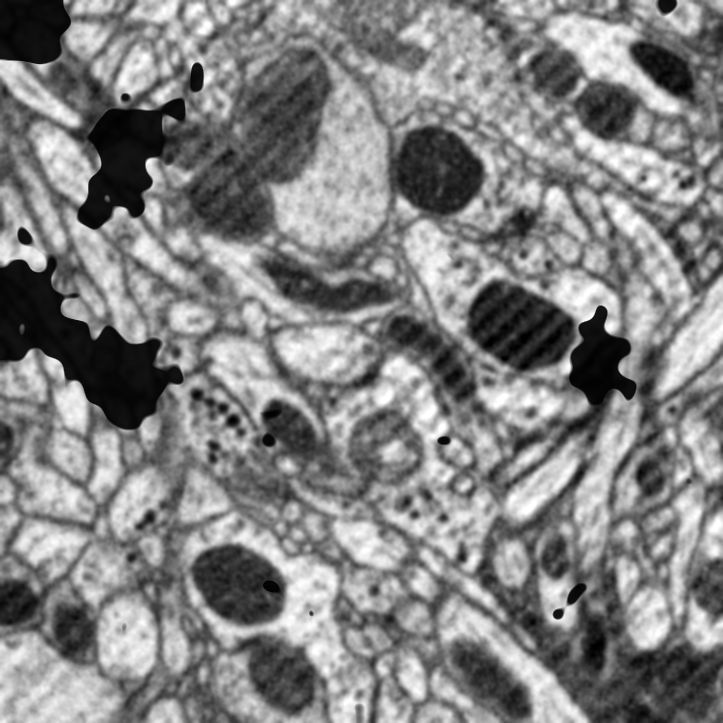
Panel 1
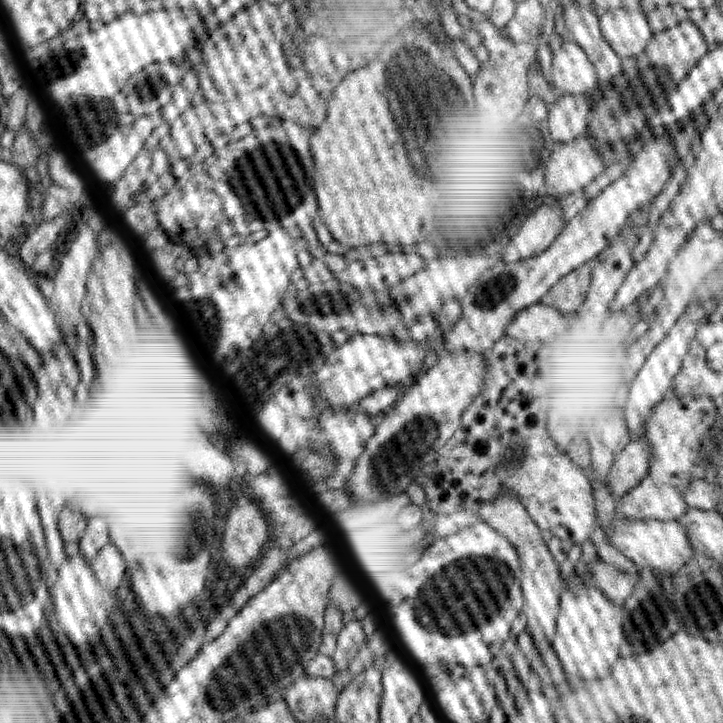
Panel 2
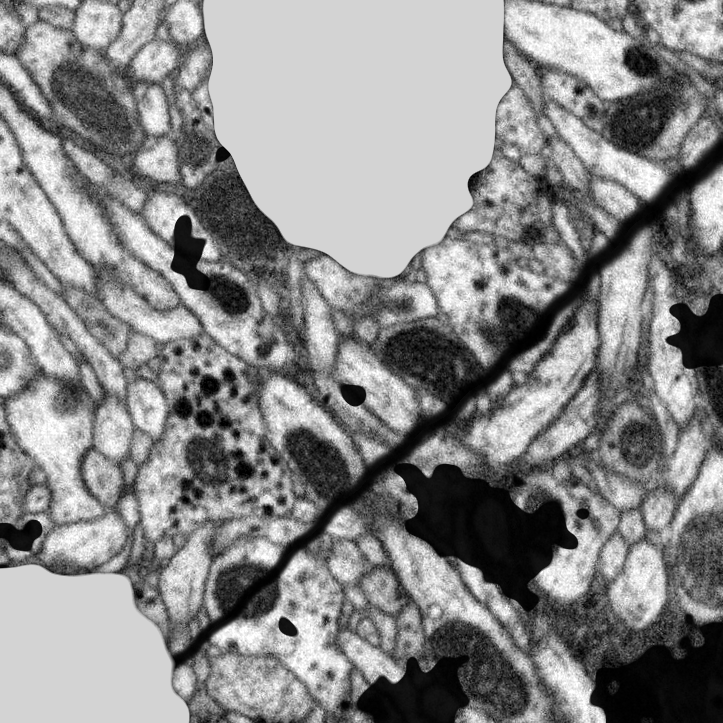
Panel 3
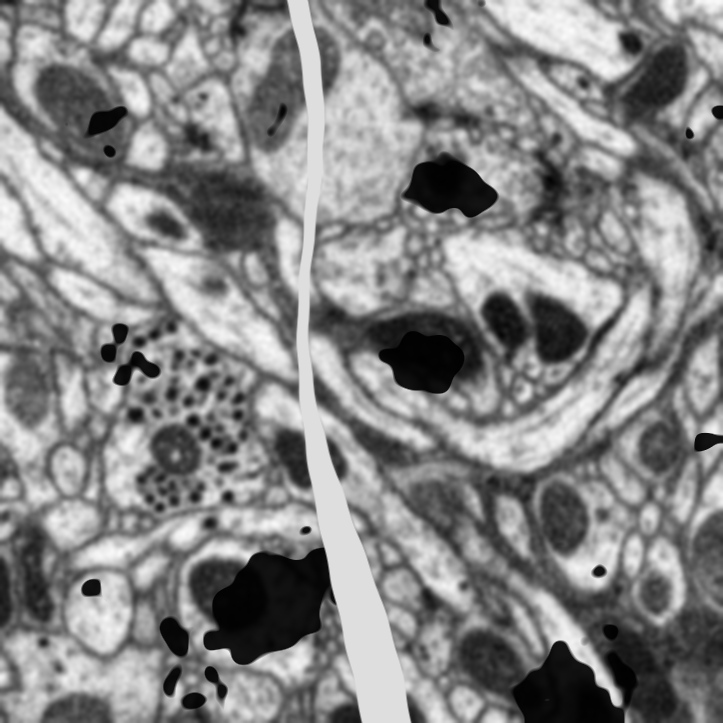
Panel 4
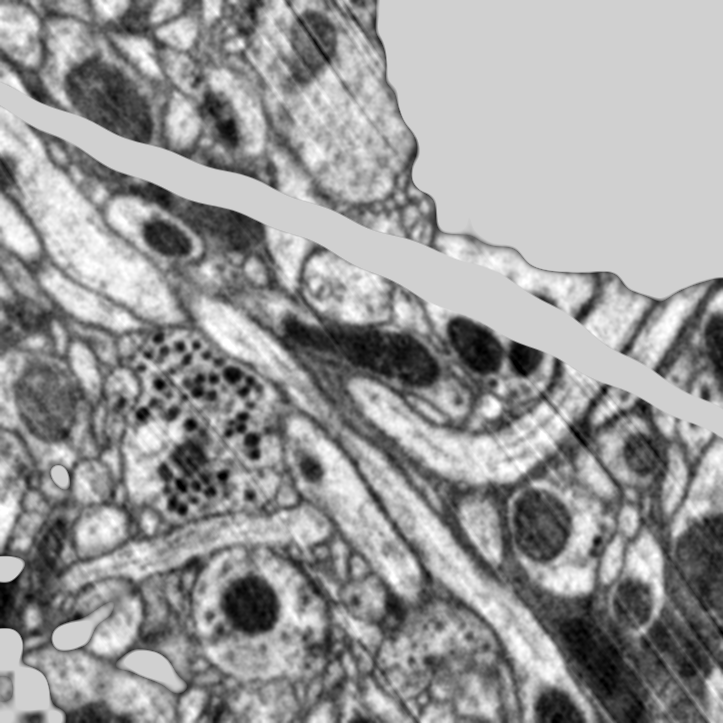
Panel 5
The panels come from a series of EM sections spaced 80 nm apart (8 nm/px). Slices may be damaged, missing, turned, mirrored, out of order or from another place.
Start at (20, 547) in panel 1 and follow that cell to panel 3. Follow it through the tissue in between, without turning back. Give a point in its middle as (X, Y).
(91, 545)

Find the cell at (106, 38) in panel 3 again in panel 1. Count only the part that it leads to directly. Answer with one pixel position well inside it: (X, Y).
(86, 39)

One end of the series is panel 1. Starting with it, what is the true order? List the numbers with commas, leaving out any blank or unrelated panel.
1, 2, 3, 4, 5

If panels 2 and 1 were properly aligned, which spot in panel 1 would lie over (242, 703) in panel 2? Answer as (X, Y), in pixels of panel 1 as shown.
(503, 717)

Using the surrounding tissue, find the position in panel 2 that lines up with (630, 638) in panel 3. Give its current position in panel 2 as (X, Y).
(91, 642)

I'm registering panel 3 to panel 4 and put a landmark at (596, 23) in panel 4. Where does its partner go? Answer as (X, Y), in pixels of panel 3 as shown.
(596, 37)

